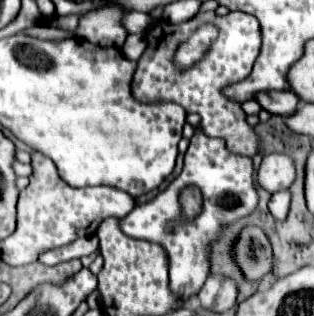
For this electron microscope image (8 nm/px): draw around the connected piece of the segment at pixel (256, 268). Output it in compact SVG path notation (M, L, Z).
M244 226L232 248L232 258L246 280L262 280L272 272L272 246L258 226Z

